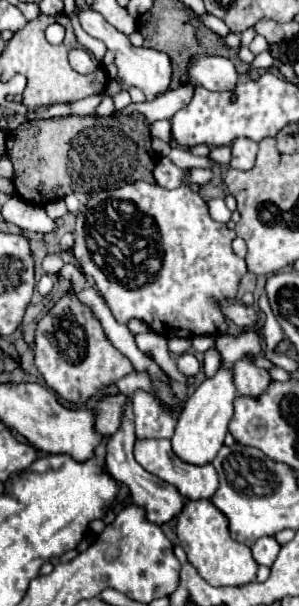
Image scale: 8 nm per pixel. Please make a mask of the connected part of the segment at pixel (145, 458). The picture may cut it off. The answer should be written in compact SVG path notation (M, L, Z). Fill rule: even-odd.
M136 439L134 443L134 459L152 475L160 477L162 481L174 485L186 499L210 499L216 489L218 489L218 473L212 467L212 463L204 465L204 467L196 467L196 465L188 465L184 461L180 461L170 447L168 439Z

